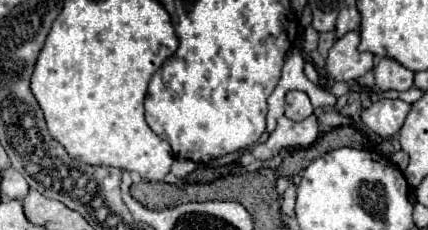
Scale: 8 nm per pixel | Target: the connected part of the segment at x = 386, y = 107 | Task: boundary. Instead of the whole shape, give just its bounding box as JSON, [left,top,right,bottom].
[359,100,409,138]

